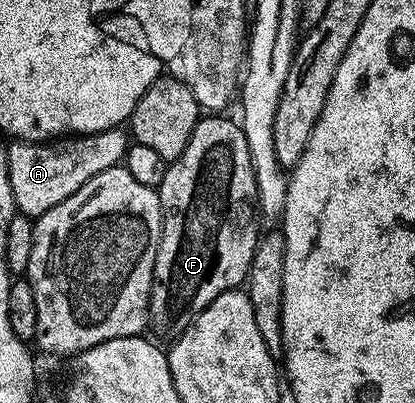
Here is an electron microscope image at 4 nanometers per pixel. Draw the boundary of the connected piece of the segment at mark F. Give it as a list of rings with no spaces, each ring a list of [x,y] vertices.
[[[205,115],[197,122],[195,131],[191,131],[191,139],[187,143],[187,147],[183,151],[183,155],[179,155],[179,159],[175,159],[166,168],[165,178],[159,186],[161,195],[161,238],[159,239],[159,251],[155,255],[155,267],[153,268],[153,286],[149,292],[149,318],[147,320],[148,328],[153,329],[152,336],[160,339],[165,343],[176,341],[179,335],[183,335],[183,331],[195,319],[195,315],[199,315],[199,311],[203,311],[203,307],[207,307],[207,303],[211,303],[211,299],[219,299],[219,295],[223,295],[223,291],[228,289],[236,289],[246,284],[249,268],[251,267],[251,259],[255,255],[255,247],[259,240],[259,228],[253,222],[253,209],[249,206],[249,200],[254,200],[257,185],[256,176],[253,174],[253,165],[251,152],[248,150],[247,139],[244,137],[244,131],[236,120],[228,121],[227,118],[221,117],[225,115]]]

